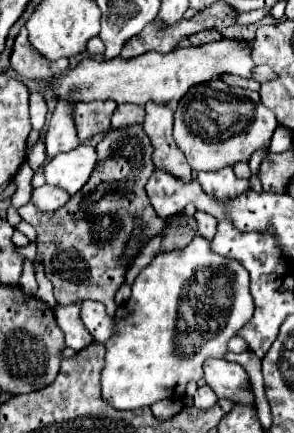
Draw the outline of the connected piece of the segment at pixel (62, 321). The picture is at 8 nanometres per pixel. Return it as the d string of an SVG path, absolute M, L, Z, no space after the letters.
M82 301L64 305L64 307L58 305L54 309L56 321L66 335L66 345L74 351L82 351L86 345L92 343L92 335L88 333L88 329L84 327L84 323L80 319L80 305L82 305Z

